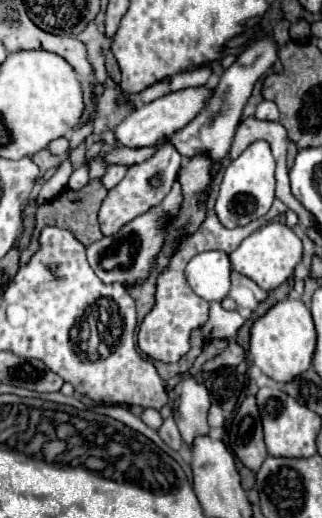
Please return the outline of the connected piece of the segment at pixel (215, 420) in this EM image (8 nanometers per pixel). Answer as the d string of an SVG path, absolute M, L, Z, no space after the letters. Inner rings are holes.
M212 405L208 411L208 423L212 427L222 427L224 425L224 411L220 405Z

